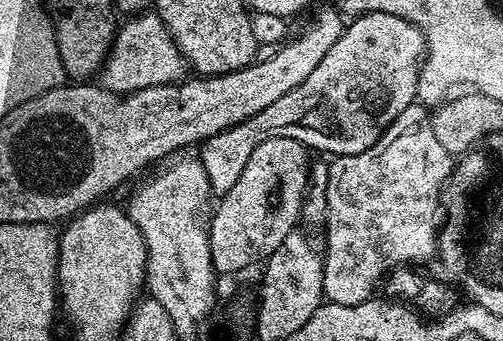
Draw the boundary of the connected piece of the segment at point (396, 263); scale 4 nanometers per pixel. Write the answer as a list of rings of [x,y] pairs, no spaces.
[[[414,107],[415,126],[401,126],[398,121],[388,124],[376,144],[387,146],[387,158],[364,158],[364,152],[341,155],[329,165],[327,189],[327,250],[325,248],[324,288],[328,302],[356,306],[372,297],[375,285],[382,283],[396,267],[425,264],[436,257],[441,225],[441,191],[450,179],[453,169],[452,155],[429,145],[425,135],[431,128],[428,107]]]

